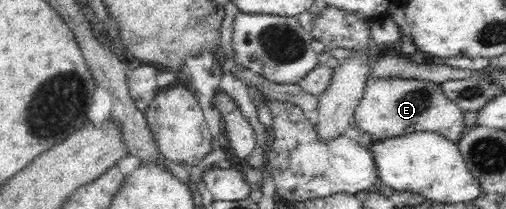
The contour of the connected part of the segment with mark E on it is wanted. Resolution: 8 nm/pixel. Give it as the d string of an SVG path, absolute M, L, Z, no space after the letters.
M369 76L353 122L357 124L358 129L377 140L413 132L427 132L438 133L449 141L458 142L465 132L463 115L461 108L443 94L439 83L420 79Z

